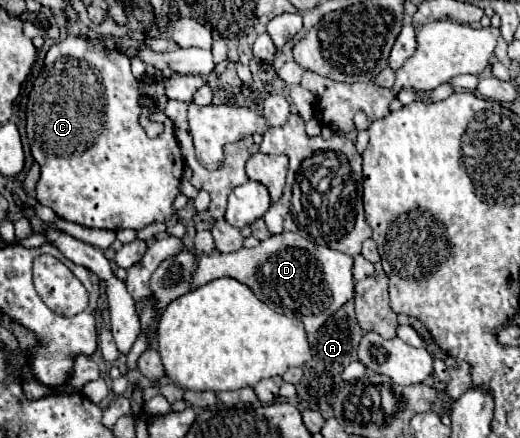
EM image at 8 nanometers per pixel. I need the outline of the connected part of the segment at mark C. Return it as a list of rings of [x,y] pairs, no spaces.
[[[64,39],[58,41],[50,47],[50,51],[46,53],[44,59],[44,69],[38,75],[38,79],[34,81],[34,87],[30,91],[30,103],[28,103],[28,113],[26,113],[26,135],[30,141],[30,151],[32,157],[36,159],[36,163],[40,163],[40,181],[36,185],[36,197],[42,205],[48,205],[50,209],[56,211],[58,217],[78,223],[82,227],[98,227],[98,229],[108,229],[108,231],[120,231],[120,229],[142,229],[150,223],[156,221],[166,221],[168,217],[174,215],[172,209],[172,201],[174,197],[180,193],[178,185],[184,173],[184,159],[174,135],[174,125],[172,121],[162,113],[162,115],[152,115],[150,121],[158,121],[164,125],[162,135],[158,137],[148,137],[146,129],[140,125],[140,105],[138,105],[138,81],[134,79],[134,75],[130,73],[130,57],[122,55],[122,51],[106,51],[106,47],[102,47],[102,43],[98,43],[98,39]]]

